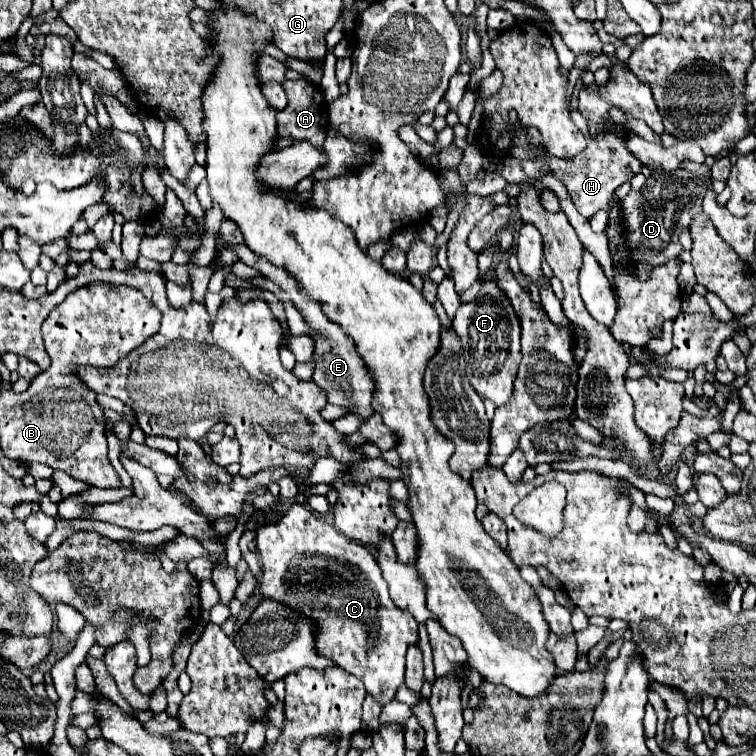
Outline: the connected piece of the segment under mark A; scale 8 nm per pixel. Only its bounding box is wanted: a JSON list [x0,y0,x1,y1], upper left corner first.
[278,81,328,149]

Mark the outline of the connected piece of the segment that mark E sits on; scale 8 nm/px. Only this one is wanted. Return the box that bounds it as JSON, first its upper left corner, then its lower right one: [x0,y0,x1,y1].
[232,245,376,417]

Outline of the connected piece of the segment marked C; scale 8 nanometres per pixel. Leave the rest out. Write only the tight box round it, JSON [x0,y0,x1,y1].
[256,503,418,705]

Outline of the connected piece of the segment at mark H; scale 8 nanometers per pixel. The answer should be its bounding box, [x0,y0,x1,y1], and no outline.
[548,125,642,219]

